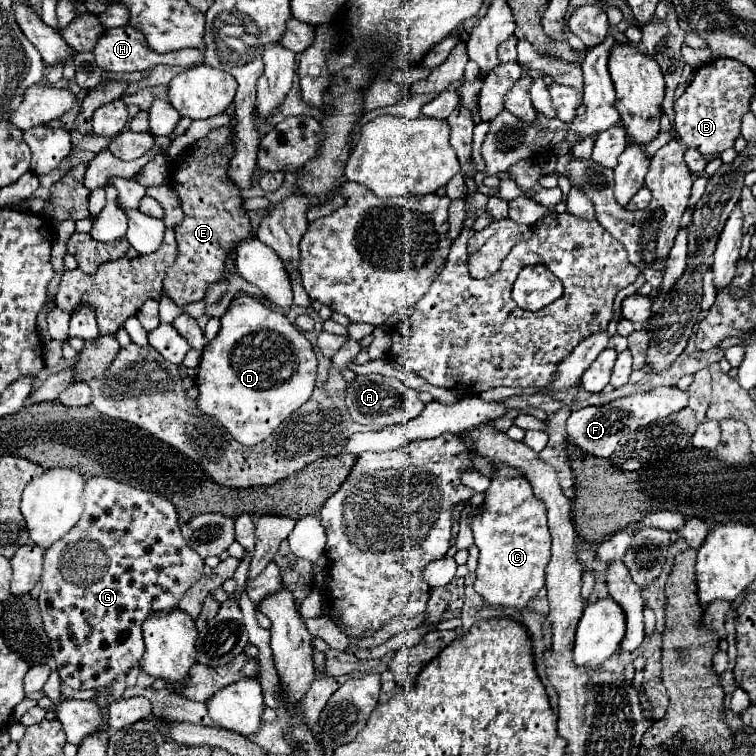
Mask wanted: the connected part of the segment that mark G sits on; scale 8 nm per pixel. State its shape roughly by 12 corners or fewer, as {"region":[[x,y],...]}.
{"region":[[89,478],[47,548],[61,680],[111,686],[201,578],[175,506]]}

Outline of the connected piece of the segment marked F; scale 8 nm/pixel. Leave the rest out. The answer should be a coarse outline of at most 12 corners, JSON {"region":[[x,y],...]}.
{"region":[[685,390],[581,408],[569,442],[609,458],[623,436],[687,406]]}

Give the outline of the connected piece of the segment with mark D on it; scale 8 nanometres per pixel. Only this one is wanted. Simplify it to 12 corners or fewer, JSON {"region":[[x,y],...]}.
{"region":[[239,294],[203,352],[197,408],[263,442],[309,400],[317,358]]}

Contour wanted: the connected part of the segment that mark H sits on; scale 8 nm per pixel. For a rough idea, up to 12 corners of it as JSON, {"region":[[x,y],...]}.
{"region":[[133,26],[105,30],[97,66],[141,72],[157,64],[189,68],[203,52],[155,52]]}

